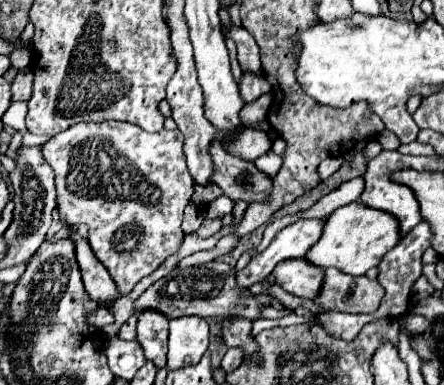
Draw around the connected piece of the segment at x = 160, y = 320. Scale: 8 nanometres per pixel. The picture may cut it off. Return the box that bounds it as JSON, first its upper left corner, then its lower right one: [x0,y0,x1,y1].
[138,310,168,368]

